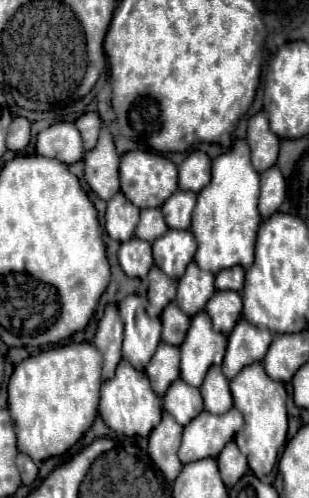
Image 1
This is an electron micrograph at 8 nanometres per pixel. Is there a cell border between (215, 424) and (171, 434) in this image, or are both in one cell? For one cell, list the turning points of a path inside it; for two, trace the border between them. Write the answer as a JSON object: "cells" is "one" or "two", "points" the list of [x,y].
{"cells":"two","points":[[183,464],[181,463],[181,461],[179,461],[178,450],[182,443],[182,434],[184,426]]}

